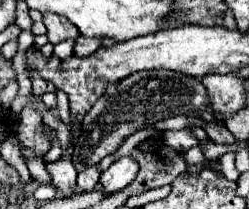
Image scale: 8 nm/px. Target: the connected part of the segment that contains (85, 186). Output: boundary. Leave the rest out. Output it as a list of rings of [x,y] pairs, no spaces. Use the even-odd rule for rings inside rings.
[[[87,167],[85,171],[81,171],[81,173],[77,175],[77,185],[79,185],[83,191],[93,191],[93,187],[95,187],[97,181],[99,181],[99,175],[101,175],[99,167]]]

